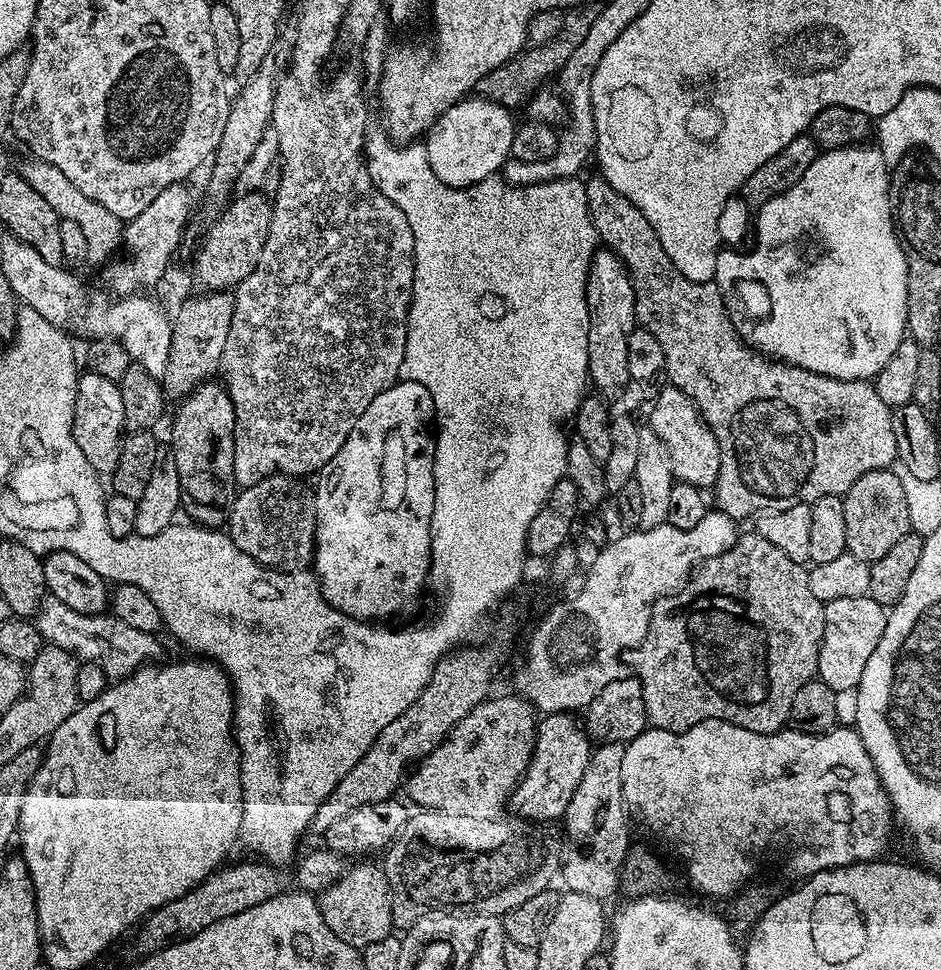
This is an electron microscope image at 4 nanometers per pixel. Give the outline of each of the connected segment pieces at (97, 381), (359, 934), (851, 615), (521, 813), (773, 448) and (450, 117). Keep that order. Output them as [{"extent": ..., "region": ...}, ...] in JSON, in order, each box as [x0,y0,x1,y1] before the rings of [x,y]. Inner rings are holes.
[{"extent":[72,370,126,474],"region":[[[88,370],[85,373],[76,382],[76,409],[72,423],[74,442],[78,442],[78,450],[82,450],[86,462],[90,462],[97,474],[111,474],[118,466],[122,437],[126,432],[120,386],[117,381],[102,378],[97,372]]]},{"extent":[318,862,393,949],"region":[[[356,862],[352,869],[341,871],[340,877],[326,889],[325,892],[319,893],[318,903],[320,913],[342,938],[350,946],[363,949],[370,946],[370,942],[382,942],[382,938],[393,935],[392,926],[392,895],[390,894],[390,882],[386,878],[383,867],[368,862]]]},{"extent":[818,596,887,693],"region":[[[872,596],[827,601],[824,604],[822,646],[818,650],[818,679],[837,693],[858,687],[862,682],[862,670],[866,670],[866,662],[870,662],[870,654],[874,654],[874,646],[878,646],[887,621],[885,605],[874,602]]]},{"extent":[510,712,593,822],"region":[[[549,712],[536,725],[536,745],[528,763],[524,777],[516,784],[510,797],[510,808],[522,820],[533,822],[559,821],[582,774],[586,774],[588,760],[592,756],[593,745],[581,721],[567,712]],[[576,719],[576,720],[575,720]]]},{"extent":[586,178,897,522],"region":[[[593,178],[591,181],[589,179],[586,187],[588,190],[588,209],[596,227],[599,243],[603,247],[609,248],[628,268],[630,282],[634,286],[636,323],[650,334],[654,334],[654,338],[658,338],[662,350],[666,353],[668,384],[682,390],[682,394],[686,394],[696,403],[701,418],[710,426],[714,438],[718,438],[720,469],[714,485],[714,493],[716,492],[715,507],[719,512],[726,514],[732,520],[743,522],[747,516],[752,518],[761,512],[777,512],[790,504],[812,505],[818,498],[826,498],[827,496],[843,497],[844,493],[850,490],[850,486],[854,486],[854,482],[858,482],[858,478],[862,478],[862,474],[879,468],[891,469],[897,463],[896,438],[894,436],[894,422],[892,421],[893,409],[888,407],[886,402],[879,397],[875,383],[866,380],[830,378],[793,364],[785,364],[782,360],[765,358],[742,339],[728,307],[724,304],[724,295],[721,294],[720,287],[715,282],[699,284],[698,282],[690,282],[690,278],[682,278],[682,274],[678,274],[674,262],[670,262],[670,258],[666,258],[666,250],[662,250],[662,242],[658,242],[658,234],[654,234],[654,226],[650,226],[650,222],[646,222],[646,214],[642,214],[642,210],[638,210],[638,206],[634,206],[629,200],[622,198],[622,194],[618,194],[618,190],[614,190],[614,186],[610,186],[610,182],[605,180]]]},{"extent":[424,98,518,188],"region":[[[465,98],[450,106],[450,110],[441,114],[426,133],[424,149],[430,170],[451,188],[469,188],[471,184],[482,182],[482,178],[497,175],[512,155],[518,127],[512,116],[509,109],[483,98]]]}]

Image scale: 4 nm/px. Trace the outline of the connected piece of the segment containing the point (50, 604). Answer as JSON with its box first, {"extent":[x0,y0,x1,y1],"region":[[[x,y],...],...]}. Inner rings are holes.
{"extent":[34,598,161,682],"region":[[[46,598],[40,604],[34,623],[41,638],[51,647],[66,650],[77,661],[102,666],[103,672],[114,682],[161,659],[160,644],[153,633],[134,630],[134,626],[126,626],[126,622],[111,614],[78,614],[78,610],[70,610],[70,606]]]}

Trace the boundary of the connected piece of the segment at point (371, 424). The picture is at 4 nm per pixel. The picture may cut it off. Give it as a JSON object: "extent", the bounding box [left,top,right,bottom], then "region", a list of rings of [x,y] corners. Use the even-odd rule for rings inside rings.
{"extent":[314,380,436,622],"region":[[[400,380],[391,384],[370,406],[366,406],[362,418],[354,422],[354,430],[350,430],[350,438],[342,442],[342,450],[326,462],[326,466],[321,468],[315,477],[314,499],[316,503],[316,541],[314,571],[316,578],[320,582],[320,589],[334,606],[342,614],[346,614],[355,620],[367,620],[369,622],[388,622],[391,616],[396,616],[399,612],[404,612],[420,596],[420,591],[430,580],[430,569],[432,566],[432,515],[434,514],[434,454],[436,453],[436,438],[434,435],[434,398],[430,398],[430,390],[418,382]]]}

